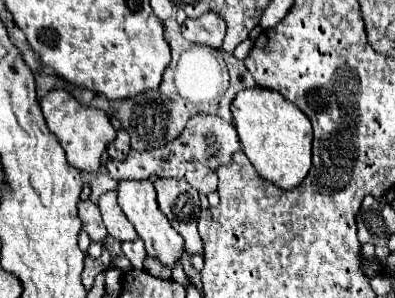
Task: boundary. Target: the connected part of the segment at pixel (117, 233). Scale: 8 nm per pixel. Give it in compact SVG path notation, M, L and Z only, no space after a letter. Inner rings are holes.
M105 192L99 198L99 210L103 214L103 222L105 222L109 236L113 236L119 242L133 242L139 238L139 234L133 230L131 222L125 218L125 212L117 206L115 192Z

